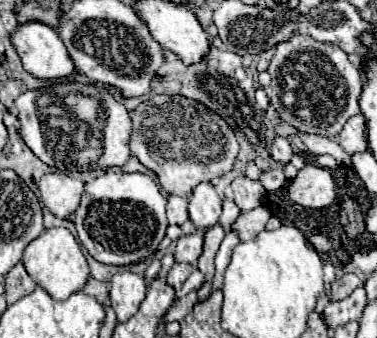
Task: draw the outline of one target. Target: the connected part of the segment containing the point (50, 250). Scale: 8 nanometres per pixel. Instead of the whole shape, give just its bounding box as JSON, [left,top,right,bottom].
[22,227,90,299]

